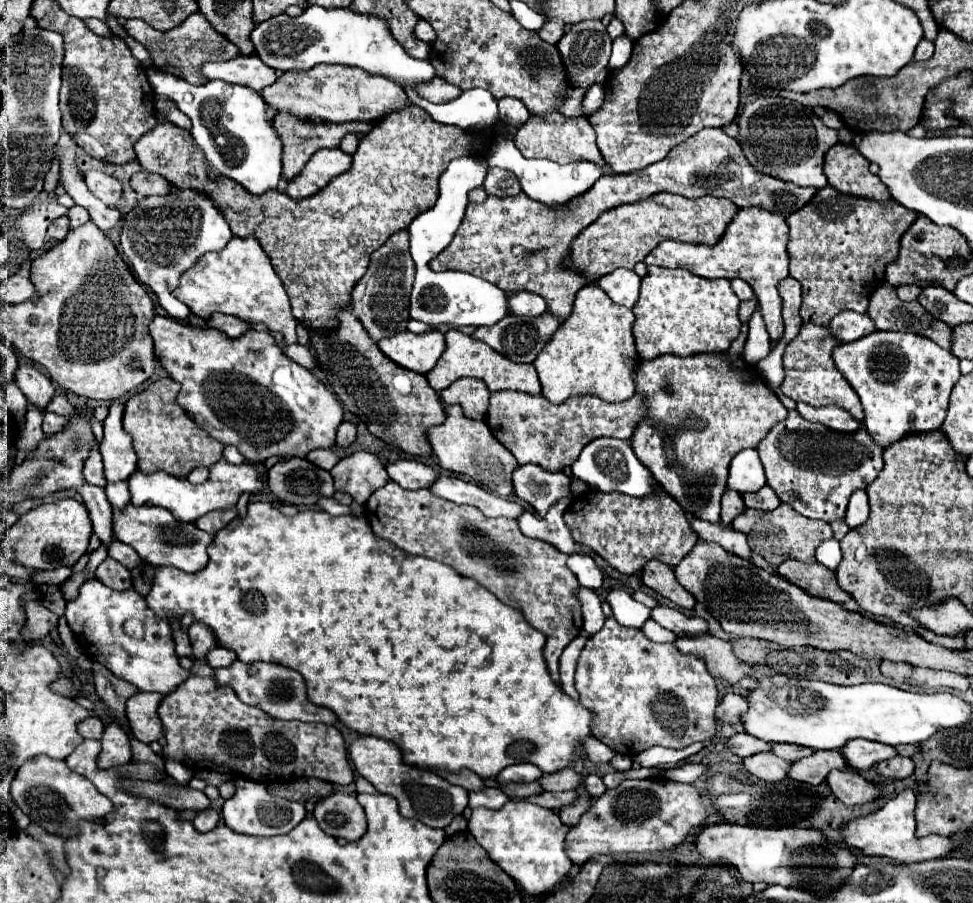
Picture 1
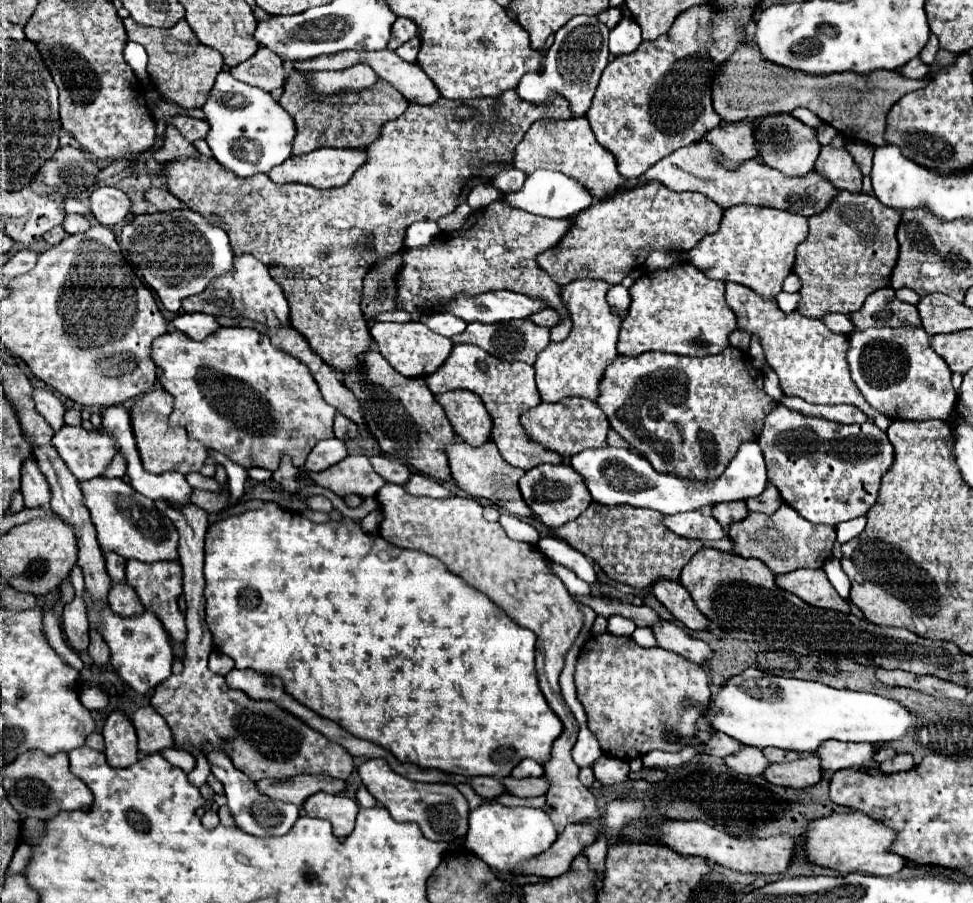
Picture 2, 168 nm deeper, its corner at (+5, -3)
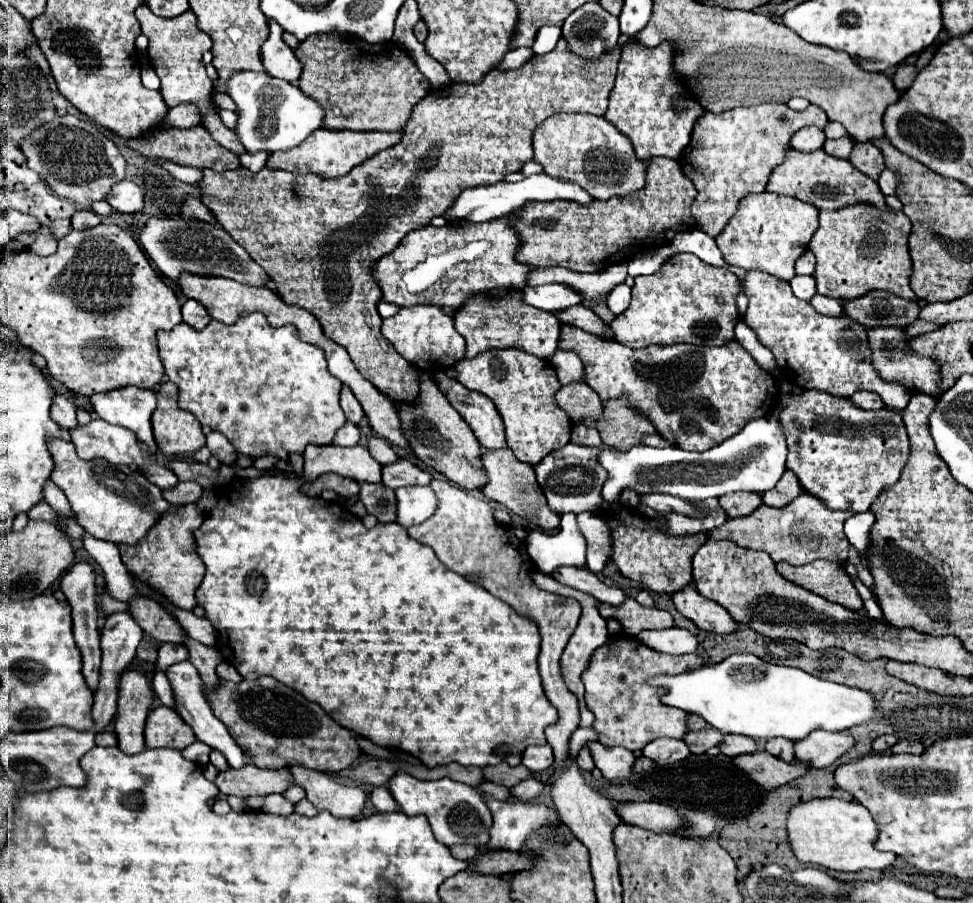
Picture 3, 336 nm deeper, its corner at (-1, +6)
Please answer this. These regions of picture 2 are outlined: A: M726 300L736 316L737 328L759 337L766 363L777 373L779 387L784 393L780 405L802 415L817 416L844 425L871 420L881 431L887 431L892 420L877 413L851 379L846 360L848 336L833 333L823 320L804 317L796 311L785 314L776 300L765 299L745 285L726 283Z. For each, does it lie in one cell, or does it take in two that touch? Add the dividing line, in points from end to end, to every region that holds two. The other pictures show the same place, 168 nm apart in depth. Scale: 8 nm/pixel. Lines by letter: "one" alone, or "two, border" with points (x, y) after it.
A: two, border (784, 396), (799, 396), (811, 403), (853, 404), (868, 419)

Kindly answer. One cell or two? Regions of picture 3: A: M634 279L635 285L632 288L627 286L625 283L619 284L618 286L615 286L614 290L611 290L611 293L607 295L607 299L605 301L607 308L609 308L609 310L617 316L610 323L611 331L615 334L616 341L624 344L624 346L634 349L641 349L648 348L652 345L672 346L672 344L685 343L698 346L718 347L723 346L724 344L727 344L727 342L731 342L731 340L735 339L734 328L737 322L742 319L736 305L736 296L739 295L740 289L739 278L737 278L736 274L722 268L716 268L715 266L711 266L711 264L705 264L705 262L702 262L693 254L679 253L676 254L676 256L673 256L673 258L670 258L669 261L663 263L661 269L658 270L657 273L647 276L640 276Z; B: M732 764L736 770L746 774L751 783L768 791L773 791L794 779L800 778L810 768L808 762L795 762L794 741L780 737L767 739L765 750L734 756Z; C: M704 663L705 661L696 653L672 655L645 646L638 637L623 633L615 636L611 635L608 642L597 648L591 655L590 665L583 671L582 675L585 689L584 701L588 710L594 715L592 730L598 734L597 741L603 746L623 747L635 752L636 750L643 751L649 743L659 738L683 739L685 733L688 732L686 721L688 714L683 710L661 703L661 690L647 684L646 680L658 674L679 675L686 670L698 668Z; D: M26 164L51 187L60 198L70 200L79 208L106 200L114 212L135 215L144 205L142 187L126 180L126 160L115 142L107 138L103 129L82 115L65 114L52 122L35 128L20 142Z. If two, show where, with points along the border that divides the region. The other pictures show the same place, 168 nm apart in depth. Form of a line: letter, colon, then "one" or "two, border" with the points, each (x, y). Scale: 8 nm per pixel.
A: two, border (632, 288), (628, 306), (617, 316)
B: two, border (765, 750), (785, 761), (794, 762)
C: one
D: two, border (125, 179), (117, 181), (111, 187), (106, 195), (106, 199)

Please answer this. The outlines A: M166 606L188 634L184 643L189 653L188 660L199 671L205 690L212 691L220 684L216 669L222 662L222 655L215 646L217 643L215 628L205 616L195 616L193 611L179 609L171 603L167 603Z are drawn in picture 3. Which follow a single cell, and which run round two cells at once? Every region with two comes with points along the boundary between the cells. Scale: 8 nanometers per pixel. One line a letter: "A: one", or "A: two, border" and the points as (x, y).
A: two, border (188, 637), (201, 642), (214, 646)

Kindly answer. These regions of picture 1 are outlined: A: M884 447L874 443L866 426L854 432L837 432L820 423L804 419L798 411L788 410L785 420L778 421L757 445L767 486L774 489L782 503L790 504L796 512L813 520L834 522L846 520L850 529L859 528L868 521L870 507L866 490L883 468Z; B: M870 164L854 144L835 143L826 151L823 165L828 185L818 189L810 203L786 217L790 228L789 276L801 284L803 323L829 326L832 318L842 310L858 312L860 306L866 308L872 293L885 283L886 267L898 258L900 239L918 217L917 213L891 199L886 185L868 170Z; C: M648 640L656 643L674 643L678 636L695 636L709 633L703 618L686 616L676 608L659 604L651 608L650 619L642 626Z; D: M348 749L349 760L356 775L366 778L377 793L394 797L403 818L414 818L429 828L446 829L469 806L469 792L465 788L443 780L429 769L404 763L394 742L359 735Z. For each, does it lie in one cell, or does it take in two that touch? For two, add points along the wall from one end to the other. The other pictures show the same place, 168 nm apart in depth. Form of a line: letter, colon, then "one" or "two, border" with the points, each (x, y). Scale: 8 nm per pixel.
A: two, border (864, 490), (856, 490), (849, 498), (844, 514), (845, 518)
B: two, border (828, 185), (836, 187), (847, 194), (876, 199), (878, 201), (891, 199)
C: two, border (650, 619), (669, 629), (676, 637)
D: one

